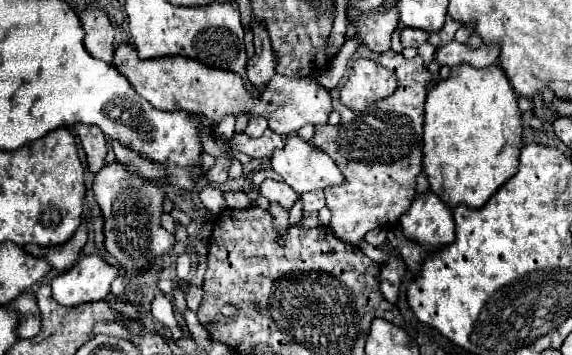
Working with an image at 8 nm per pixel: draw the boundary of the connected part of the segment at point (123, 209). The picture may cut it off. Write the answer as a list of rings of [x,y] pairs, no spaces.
[[[115,160],[113,164],[105,164],[95,176],[93,194],[105,220],[105,250],[121,268],[125,284],[145,276],[163,254],[173,250],[175,236],[161,228],[161,214],[165,202],[165,190],[161,184],[137,176],[137,172],[125,168],[125,164]]]

